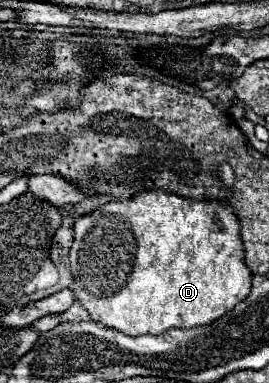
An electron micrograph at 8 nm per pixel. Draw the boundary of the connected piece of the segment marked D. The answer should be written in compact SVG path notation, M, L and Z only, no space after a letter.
M144 190L136 194L134 198L120 200L120 202L108 202L100 206L98 210L80 216L74 222L74 242L70 248L70 270L74 276L72 290L76 294L76 300L88 310L92 320L102 322L104 326L120 330L130 336L162 334L168 328L190 328L190 326L202 326L202 324L214 322L216 318L230 312L238 302L242 302L250 294L250 280L252 280L252 274L244 264L244 244L240 236L240 222L232 206L226 202L218 202L218 200L190 200L190 198L182 198L170 192L162 192L162 190Z

